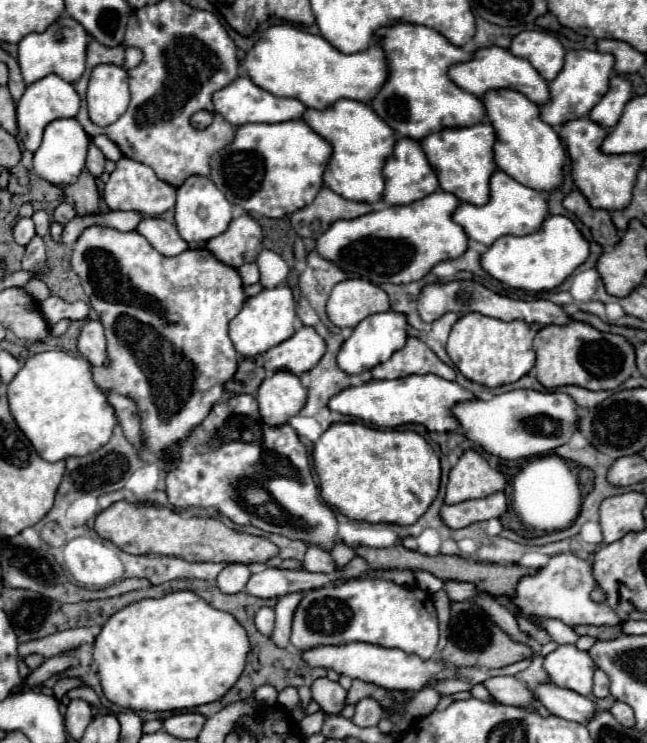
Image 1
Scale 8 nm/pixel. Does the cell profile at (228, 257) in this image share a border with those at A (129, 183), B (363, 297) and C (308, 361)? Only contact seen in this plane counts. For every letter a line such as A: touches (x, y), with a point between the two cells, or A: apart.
A: apart
B: apart
C: apart

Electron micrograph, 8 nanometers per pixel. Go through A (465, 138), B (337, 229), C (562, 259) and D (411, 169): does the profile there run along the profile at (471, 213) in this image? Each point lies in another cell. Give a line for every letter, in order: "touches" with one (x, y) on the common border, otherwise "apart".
A: touches (487, 197)
B: touches (457, 222)
C: touches (521, 235)
D: apart

